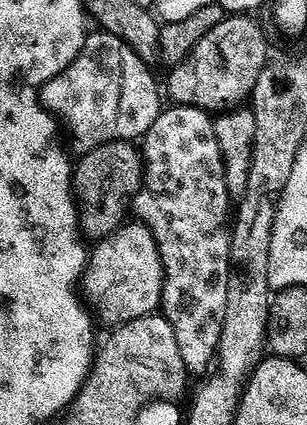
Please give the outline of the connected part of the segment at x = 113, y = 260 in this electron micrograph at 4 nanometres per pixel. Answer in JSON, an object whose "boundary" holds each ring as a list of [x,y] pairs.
{"boundary":[[[127,219],[107,237],[98,238],[90,250],[81,289],[97,313],[99,308],[100,315],[110,323],[156,312],[163,299],[163,263],[149,227],[139,219]]]}

